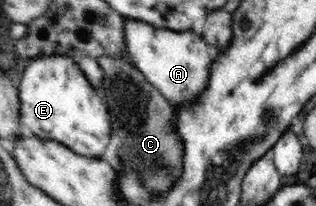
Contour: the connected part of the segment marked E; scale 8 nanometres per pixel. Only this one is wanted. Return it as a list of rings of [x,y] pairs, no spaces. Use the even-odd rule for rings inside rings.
[[[69,55],[29,58],[17,79],[21,125],[29,134],[55,140],[73,152],[101,158],[111,135],[111,116],[101,93],[91,86],[79,64]]]

